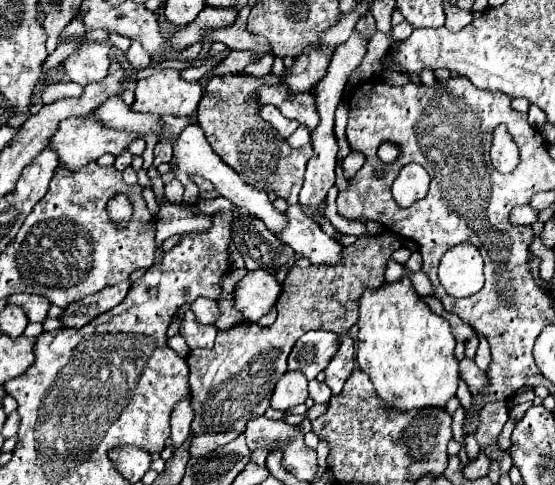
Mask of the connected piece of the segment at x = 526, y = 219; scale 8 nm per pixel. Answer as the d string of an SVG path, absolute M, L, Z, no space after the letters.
M522 205L522 207L516 207L512 211L512 223L518 223L518 225L532 225L538 221L538 211L532 209L530 205Z

